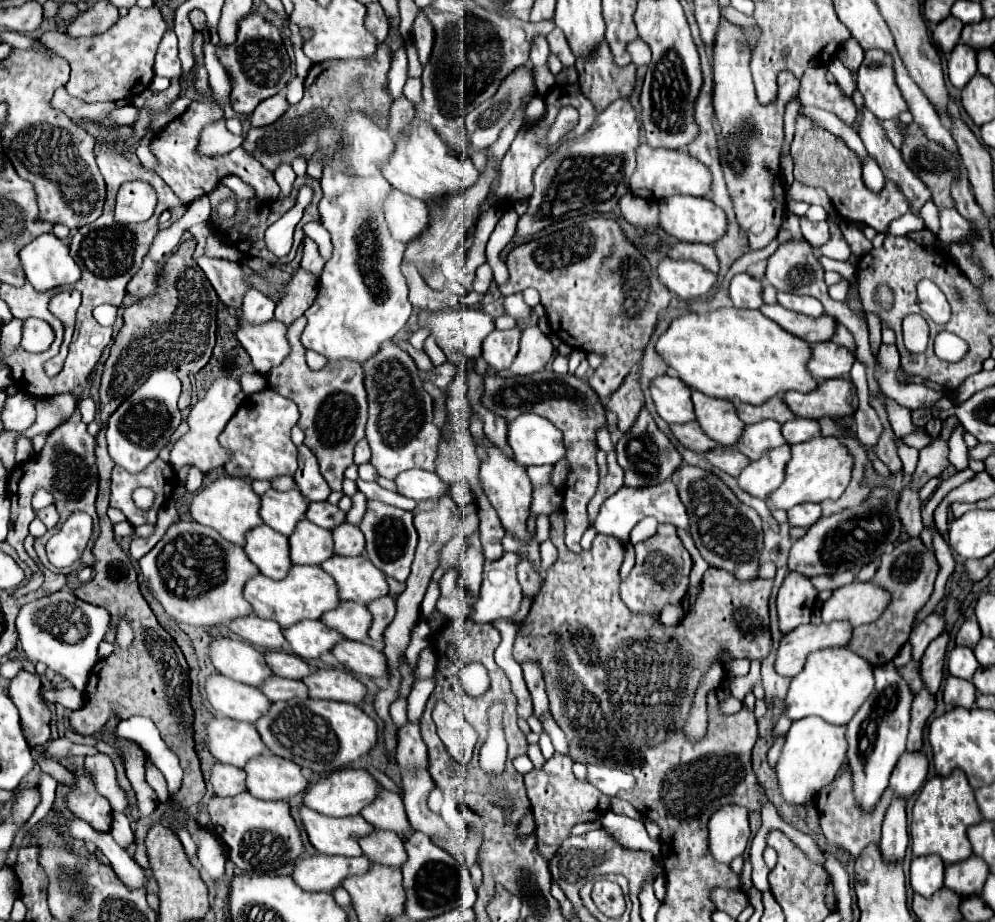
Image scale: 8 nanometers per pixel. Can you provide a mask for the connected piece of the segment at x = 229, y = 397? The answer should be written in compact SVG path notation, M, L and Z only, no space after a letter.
M220 376L220 378L212 380L210 388L206 390L206 396L190 408L190 414L186 418L189 431L180 440L176 440L172 446L170 465L175 471L184 465L192 465L200 468L206 474L208 470L222 468L230 460L230 452L218 444L216 436L238 410L238 406L240 406L238 392L240 392L240 382L236 378Z

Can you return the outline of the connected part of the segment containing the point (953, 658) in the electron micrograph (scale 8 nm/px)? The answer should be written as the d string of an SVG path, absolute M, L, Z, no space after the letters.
M956 646L950 656L948 656L948 672L952 676L958 676L958 678L964 678L964 680L972 680L976 668L978 668L978 660L974 656L974 652L970 648L962 648L962 646Z

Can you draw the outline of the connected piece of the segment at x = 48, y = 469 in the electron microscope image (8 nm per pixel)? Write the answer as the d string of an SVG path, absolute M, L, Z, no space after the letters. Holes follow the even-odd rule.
M76 410L70 422L58 426L50 436L38 458L28 460L18 465L8 480L8 497L11 502L12 522L6 542L20 548L22 540L28 536L28 524L35 519L36 513L32 510L32 494L38 486L50 488L50 492L56 496L56 508L60 514L60 524L66 522L66 518L76 512L88 512L93 519L93 533L79 560L80 566L93 566L96 558L92 553L94 542L100 532L99 518L96 513L95 503L98 495L98 472L94 464L94 436L88 434L88 426L80 420L80 412ZM20 496L20 502L18 502Z

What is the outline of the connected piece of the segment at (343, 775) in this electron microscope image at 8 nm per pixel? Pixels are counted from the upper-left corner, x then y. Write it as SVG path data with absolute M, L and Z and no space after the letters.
M342 768L314 782L304 794L304 804L324 816L354 816L354 814L360 814L360 810L376 798L378 790L380 790L380 784L366 770Z

